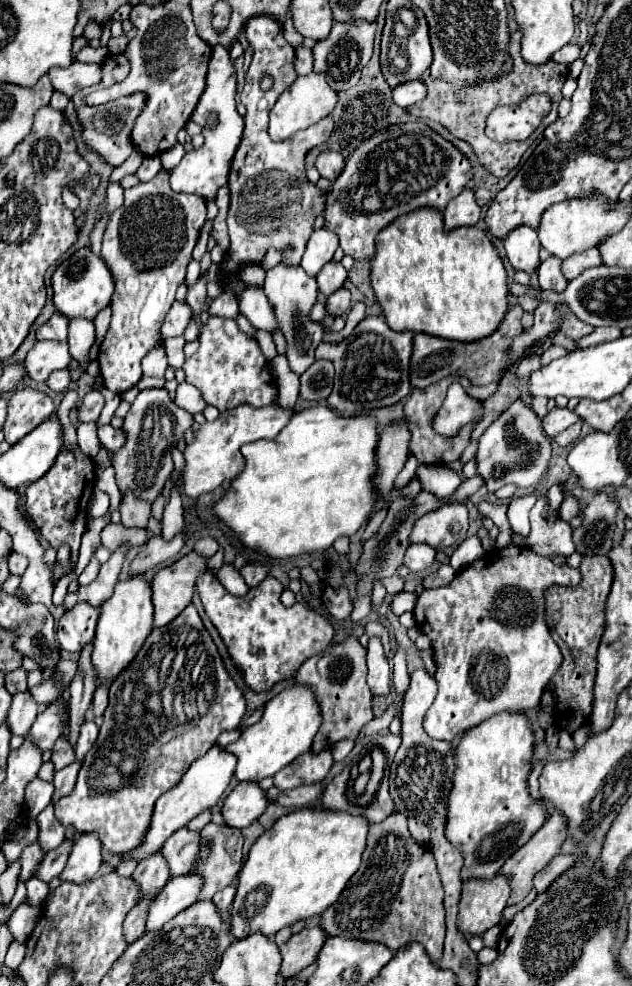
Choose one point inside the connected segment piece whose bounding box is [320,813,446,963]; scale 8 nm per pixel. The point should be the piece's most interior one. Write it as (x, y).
(396, 897)

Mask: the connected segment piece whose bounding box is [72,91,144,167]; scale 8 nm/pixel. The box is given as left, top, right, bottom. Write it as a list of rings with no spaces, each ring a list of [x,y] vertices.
[[[78,91],[72,101],[74,101],[74,109],[78,113],[78,119],[82,123],[82,139],[86,143],[86,147],[100,155],[104,159],[104,163],[108,163],[110,167],[118,167],[122,165],[130,153],[134,151],[130,147],[130,127],[134,125],[134,119],[140,115],[142,107],[144,107],[144,95],[132,95],[132,97],[122,97],[118,101],[112,101],[108,105],[100,105],[100,107],[86,107],[82,103],[82,97],[84,97],[84,91]]]

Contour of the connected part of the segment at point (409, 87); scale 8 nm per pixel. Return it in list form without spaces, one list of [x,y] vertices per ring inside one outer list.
[[[408,81],[402,85],[396,85],[392,89],[392,99],[396,105],[400,107],[408,107],[414,105],[414,101],[418,103],[418,99],[426,93],[426,85],[422,81]]]

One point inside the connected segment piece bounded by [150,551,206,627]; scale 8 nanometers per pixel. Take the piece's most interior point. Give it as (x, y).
(172, 587)

